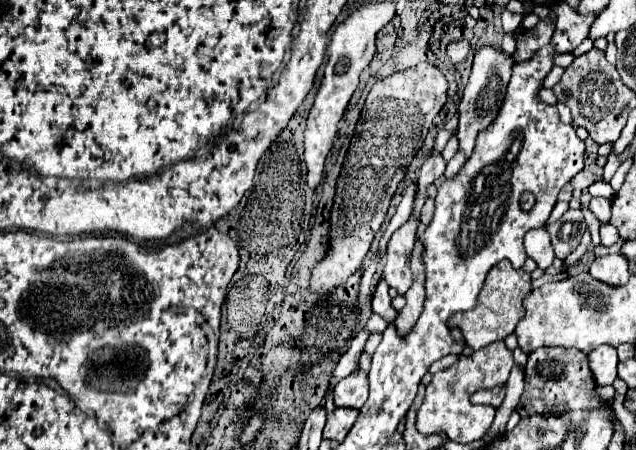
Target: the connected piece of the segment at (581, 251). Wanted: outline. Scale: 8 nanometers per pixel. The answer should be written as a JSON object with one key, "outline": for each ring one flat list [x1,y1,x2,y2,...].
{"outline":[[589,228,586,229,583,234,583,238,579,246,573,251,567,258,564,260,562,264,563,269,567,269,569,266,572,266,575,262,577,262,587,251,588,245,591,241,591,234]]}

